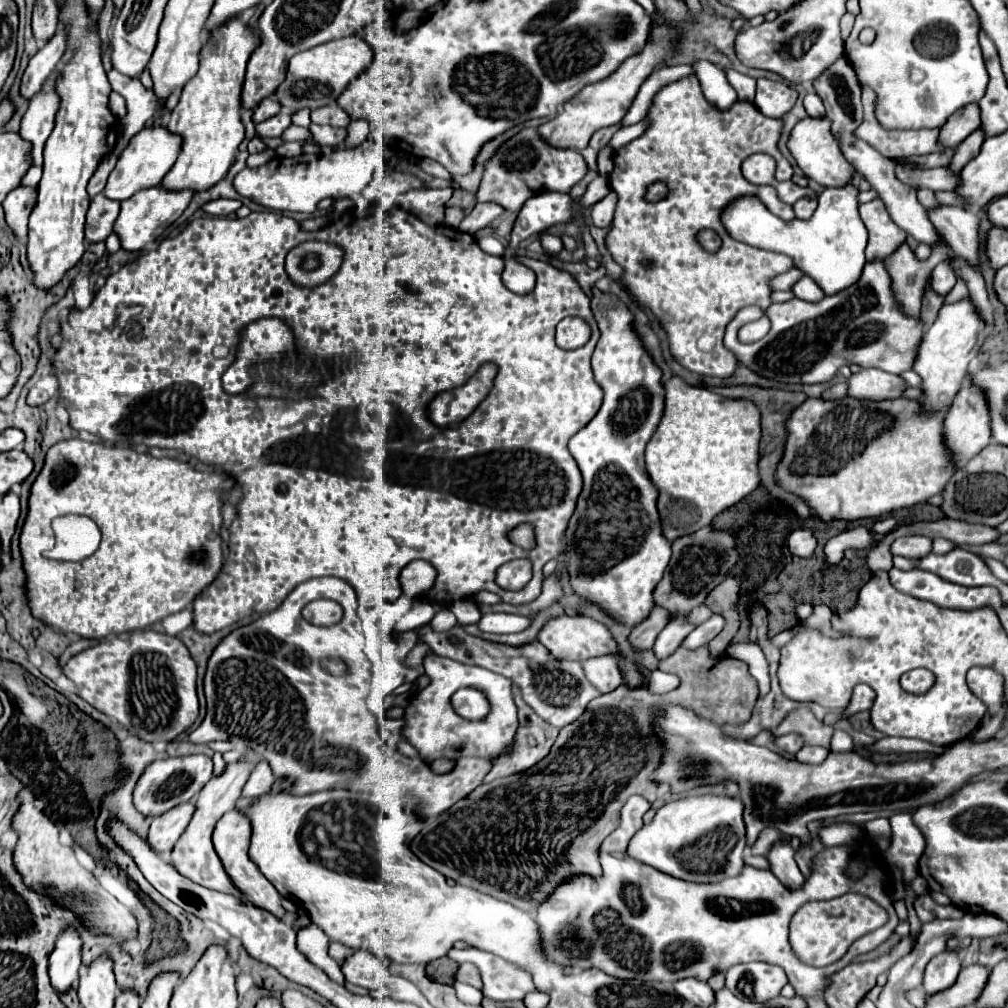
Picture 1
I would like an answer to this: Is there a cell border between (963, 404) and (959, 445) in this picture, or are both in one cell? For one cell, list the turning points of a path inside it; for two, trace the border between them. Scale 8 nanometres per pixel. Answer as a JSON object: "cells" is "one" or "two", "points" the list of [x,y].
{"cells":"one","points":[[958,425]]}

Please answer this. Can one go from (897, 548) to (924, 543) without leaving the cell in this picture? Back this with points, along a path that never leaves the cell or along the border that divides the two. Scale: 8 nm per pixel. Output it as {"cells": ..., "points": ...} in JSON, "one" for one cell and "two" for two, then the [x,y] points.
{"cells":"one","points":[[910,548]]}

